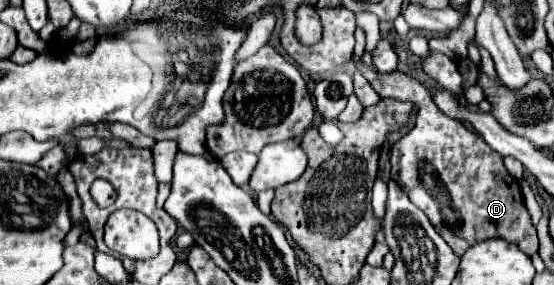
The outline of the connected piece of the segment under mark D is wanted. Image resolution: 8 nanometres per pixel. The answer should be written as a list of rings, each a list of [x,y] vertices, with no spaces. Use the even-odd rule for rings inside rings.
[[[359,27],[355,40],[354,63],[376,93],[380,97],[412,101],[416,107],[416,125],[392,145],[392,179],[402,185],[412,203],[428,215],[430,223],[444,235],[454,253],[464,255],[468,247],[490,237],[502,237],[516,243],[528,257],[538,253],[536,227],[524,205],[520,183],[506,171],[502,155],[496,155],[496,151],[466,125],[440,113],[426,87],[412,75],[402,71],[390,75],[378,73],[374,67],[362,67],[360,59],[364,55],[366,38]]]

